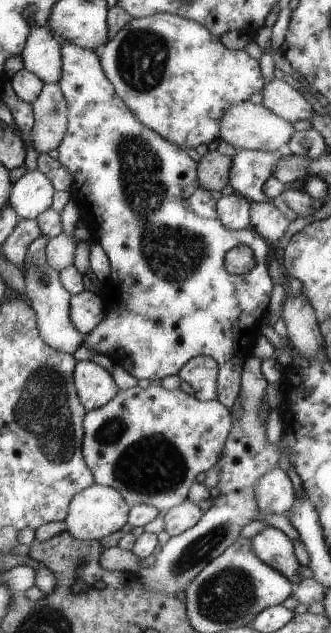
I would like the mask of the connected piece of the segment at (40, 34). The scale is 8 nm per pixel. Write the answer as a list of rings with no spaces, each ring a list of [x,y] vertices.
[[[47,26],[30,28],[20,52],[23,68],[39,77],[43,83],[56,83],[61,76],[60,44]]]

